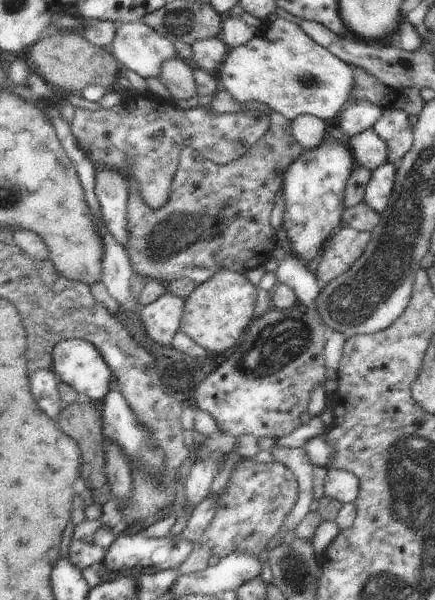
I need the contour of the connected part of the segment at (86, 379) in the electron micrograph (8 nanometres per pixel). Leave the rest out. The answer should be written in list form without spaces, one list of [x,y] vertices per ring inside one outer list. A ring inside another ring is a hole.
[[[81,338],[60,341],[52,349],[52,364],[53,372],[59,375],[63,383],[71,385],[82,399],[99,401],[99,399],[104,399],[110,390],[111,370],[101,357],[100,351],[91,342]]]

